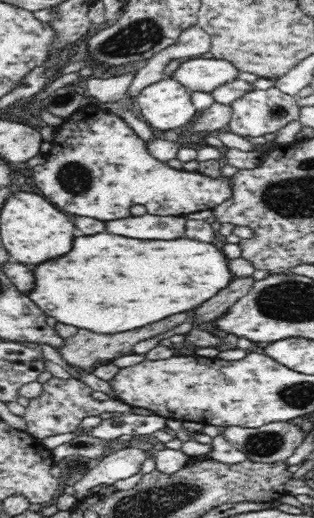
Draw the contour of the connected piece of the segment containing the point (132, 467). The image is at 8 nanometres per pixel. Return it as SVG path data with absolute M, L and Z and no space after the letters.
M123 448L113 454L105 455L81 480L74 482L74 497L77 502L84 501L94 493L95 486L113 485L117 480L125 480L139 473L147 458L145 448Z

